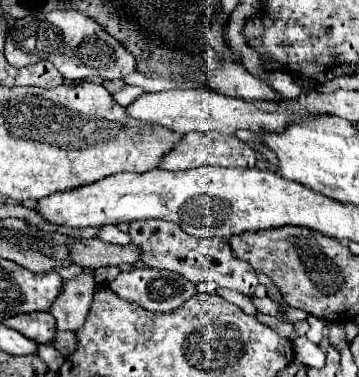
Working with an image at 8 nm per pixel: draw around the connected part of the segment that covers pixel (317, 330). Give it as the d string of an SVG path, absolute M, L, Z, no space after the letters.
M307 317L307 321L309 321L309 331L307 331L307 339L309 341L313 341L313 343L319 343L321 341L321 337L323 337L323 327L327 325L327 321L323 321L323 319L317 319L317 317Z

